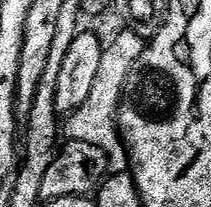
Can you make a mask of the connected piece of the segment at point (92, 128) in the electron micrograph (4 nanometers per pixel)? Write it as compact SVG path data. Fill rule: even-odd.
M124 30L113 41L104 45L101 57L99 58L99 75L95 78L95 83L91 86L91 94L87 97L87 102L79 106L79 110L68 113L66 122L63 124L63 132L69 140L75 142L87 142L91 146L103 153L103 158L107 158L107 166L110 173L128 172L131 168L129 152L125 149L125 141L121 138L121 132L117 128L117 111L121 105L121 95L125 93L125 83L133 73L135 62L143 54L146 41L139 34L131 30Z

